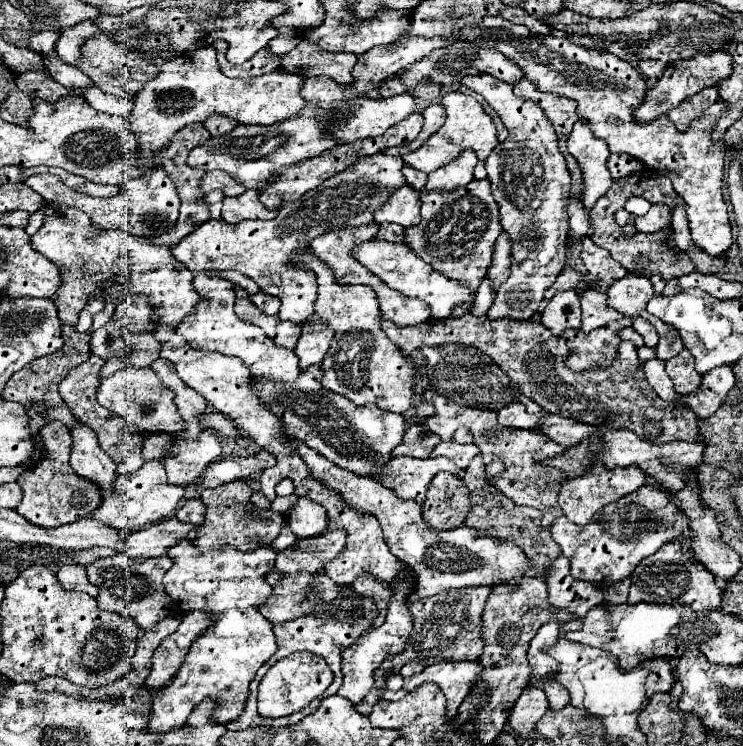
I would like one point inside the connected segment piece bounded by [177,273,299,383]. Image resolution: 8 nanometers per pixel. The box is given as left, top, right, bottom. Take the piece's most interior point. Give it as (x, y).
(212, 326)

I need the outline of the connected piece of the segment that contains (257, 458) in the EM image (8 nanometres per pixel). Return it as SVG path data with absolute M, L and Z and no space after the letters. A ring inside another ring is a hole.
M259 451L253 457L223 457L205 469L203 485L211 489L223 483L249 479L249 475L253 475L255 471L263 471L275 463L275 457L267 451Z

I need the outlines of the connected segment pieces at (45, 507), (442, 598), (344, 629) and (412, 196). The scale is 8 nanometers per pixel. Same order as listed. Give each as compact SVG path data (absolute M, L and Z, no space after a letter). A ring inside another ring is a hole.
M53 421L47 429L43 429L43 441L51 457L43 461L43 465L35 465L23 471L21 477L17 479L23 491L17 511L23 517L27 517L27 521L33 521L35 525L43 525L43 527L59 527L59 525L73 523L77 519L87 517L91 511L95 511L101 505L101 487L89 479L79 477L71 469L69 465L71 435L69 435L67 425L61 421Z
M459 589L459 593L439 593L439 597L429 597L427 601L417 599L415 595L409 597L409 609L413 615L413 631L407 639L405 651L401 655L391 657L389 661L383 661L383 665L375 673L375 687L367 697L359 703L353 704L362 715L368 716L371 707L383 697L385 693L385 681L387 675L399 673L399 669L409 661L419 661L421 665L429 667L437 661L479 661L483 653L483 607L489 597L491 589ZM449 627L459 627L457 635L449 639Z
M319 575L319 577L315 579L315 587L317 587L317 591L323 595L325 601L331 601L331 603L335 605L337 617L331 619L331 621L323 621L323 619L315 619L315 617L301 617L301 619L297 619L297 621L289 621L289 623L283 623L283 625L273 625L273 633L275 633L275 637L277 637L277 647L279 647L279 649L277 649L277 653L257 671L255 679L253 679L251 685L249 685L249 697L247 697L245 717L251 717L251 719L249 719L251 723L259 723L259 719L261 719L261 715L257 713L257 697L255 697L255 695L257 695L257 685L259 685L259 681L263 679L263 675L267 673L267 669L269 669L271 665L275 665L279 659L283 659L283 657L287 657L289 653L295 653L295 651L311 651L311 653L323 657L323 659L327 661L327 665L333 669L333 675L335 675L333 685L329 685L327 691L325 691L321 697L315 699L315 701L323 701L323 697L335 695L337 689L339 689L339 685L342 684L341 649L353 645L353 643L357 641L357 637L373 625L373 619L375 619L375 603L373 603L371 599L363 599L363 597L359 597L357 593L353 593L353 595L351 595L351 601L343 601L341 595L339 595L341 587L335 585L335 583L333 583L329 577L325 577L325 575Z
M403 185L393 193L393 197L379 209L375 221L377 223L397 223L401 227L415 227L419 225L419 207L421 207L421 193L411 189L409 185Z

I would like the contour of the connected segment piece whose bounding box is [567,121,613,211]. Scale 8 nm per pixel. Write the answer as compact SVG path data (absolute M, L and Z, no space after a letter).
M577 121L567 139L567 151L577 159L583 173L583 191L581 201L587 211L591 211L599 197L607 193L613 179L607 171L607 157L611 155L605 141L599 141L591 135L585 121Z

